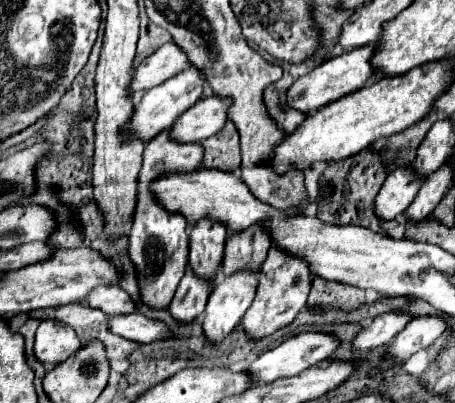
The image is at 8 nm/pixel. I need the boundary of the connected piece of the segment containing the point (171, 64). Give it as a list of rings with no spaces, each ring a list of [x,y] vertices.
[[[168,42],[168,44],[160,46],[152,56],[148,56],[140,66],[134,68],[130,92],[132,94],[146,92],[146,90],[162,84],[164,80],[176,76],[178,72],[182,72],[188,66],[190,66],[188,54],[176,42]]]

